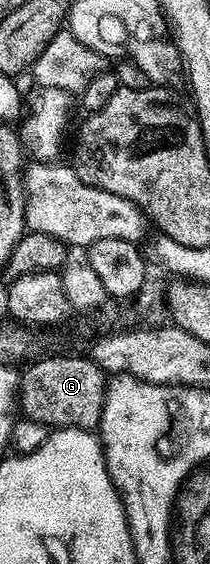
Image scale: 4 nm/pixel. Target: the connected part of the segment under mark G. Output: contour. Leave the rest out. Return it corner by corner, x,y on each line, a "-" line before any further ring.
55,354
48,358
39,358
31,361
30,366
25,371
24,369
20,374
20,410
23,415
32,420
36,420
40,424
51,428
57,428
59,430
88,430
91,432
97,431
102,425
102,413
104,412
104,406
106,404
106,387
108,385
107,375
103,370
96,365
96,363
88,356
82,356
82,358
74,358
70,354

